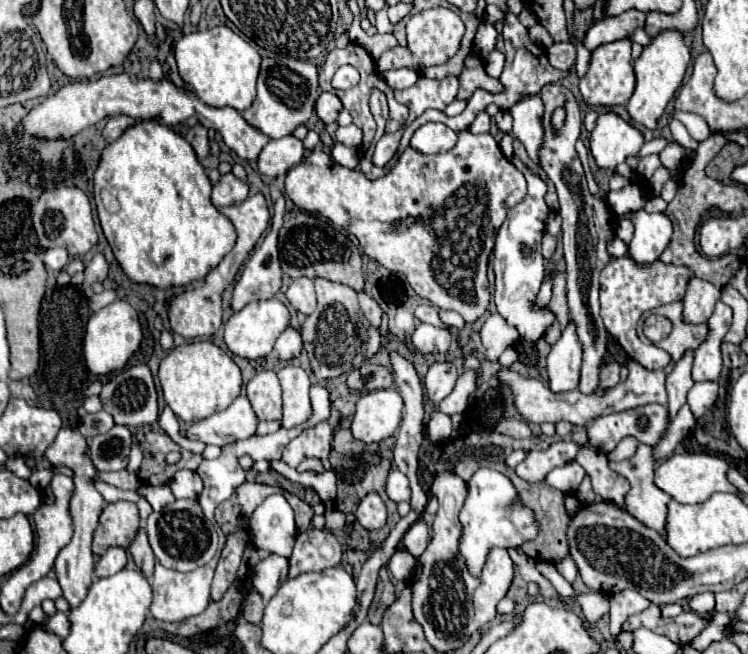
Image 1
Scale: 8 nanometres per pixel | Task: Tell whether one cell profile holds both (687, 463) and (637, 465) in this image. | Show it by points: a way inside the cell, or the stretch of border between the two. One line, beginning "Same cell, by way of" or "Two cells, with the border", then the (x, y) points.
Two cells, with the border (656, 464), (653, 485), (669, 494), (671, 499)

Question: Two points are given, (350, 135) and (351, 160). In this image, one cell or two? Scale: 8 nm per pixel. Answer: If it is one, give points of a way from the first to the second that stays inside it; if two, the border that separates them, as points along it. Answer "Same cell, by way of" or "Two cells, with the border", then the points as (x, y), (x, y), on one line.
Two cells, with the border (335, 141), (343, 142), (344, 144), (346, 144), (346, 146), (351, 146), (352, 148), (357, 148), (360, 150)

